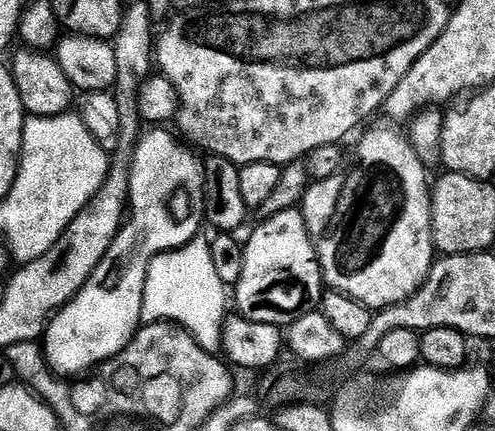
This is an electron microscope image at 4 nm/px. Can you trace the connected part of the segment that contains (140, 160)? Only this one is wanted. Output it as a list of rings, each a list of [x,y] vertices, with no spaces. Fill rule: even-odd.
[[[155,127],[150,130],[152,133],[144,132],[142,136],[140,136],[139,144],[135,147],[131,165],[129,220],[124,224],[123,228],[119,230],[119,234],[113,239],[113,243],[105,255],[105,259],[101,259],[101,263],[95,268],[91,278],[83,284],[79,294],[67,305],[64,305],[63,308],[51,318],[47,326],[45,334],[45,342],[47,341],[47,345],[45,344],[45,356],[48,365],[51,366],[56,374],[67,375],[63,373],[79,373],[75,375],[83,375],[102,365],[104,361],[110,361],[111,358],[116,357],[116,355],[135,338],[135,334],[138,333],[141,328],[141,322],[143,321],[143,292],[145,291],[145,283],[147,282],[147,269],[150,267],[153,258],[159,256],[160,253],[169,253],[172,249],[180,249],[181,246],[187,245],[195,240],[196,237],[200,236],[201,229],[199,229],[199,224],[202,226],[205,221],[205,210],[203,207],[203,166],[200,158],[195,158],[194,155],[190,153],[192,150],[188,148],[182,140],[180,140],[181,142],[175,141],[176,134],[174,132],[172,132],[173,134],[166,133],[165,129],[166,128],[163,127]]]

